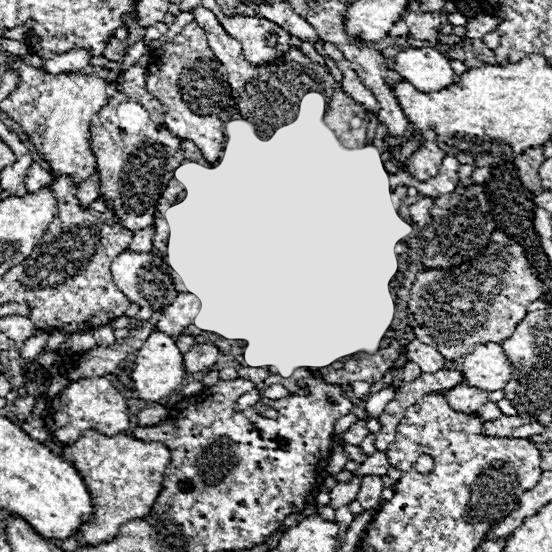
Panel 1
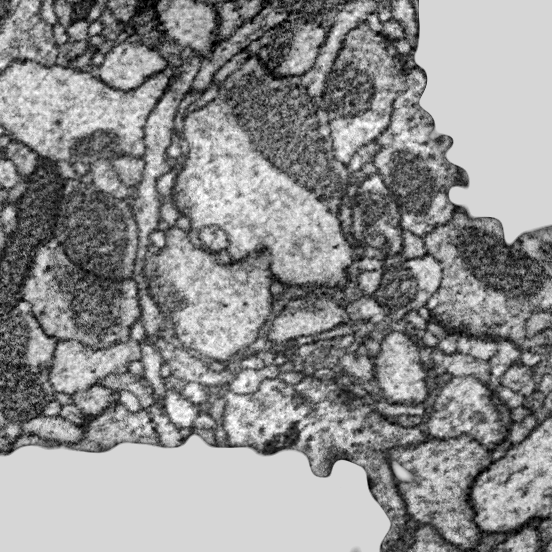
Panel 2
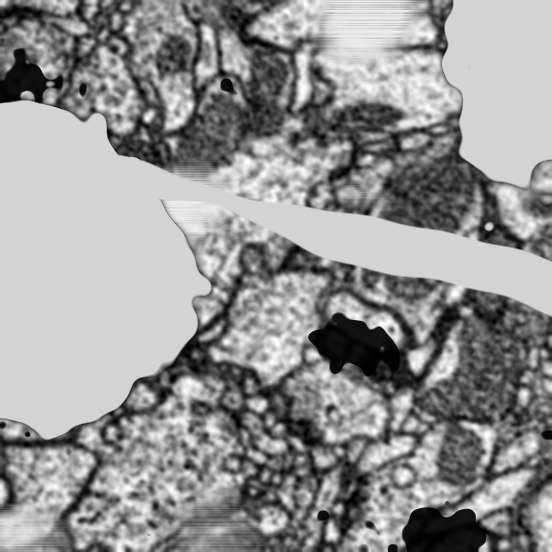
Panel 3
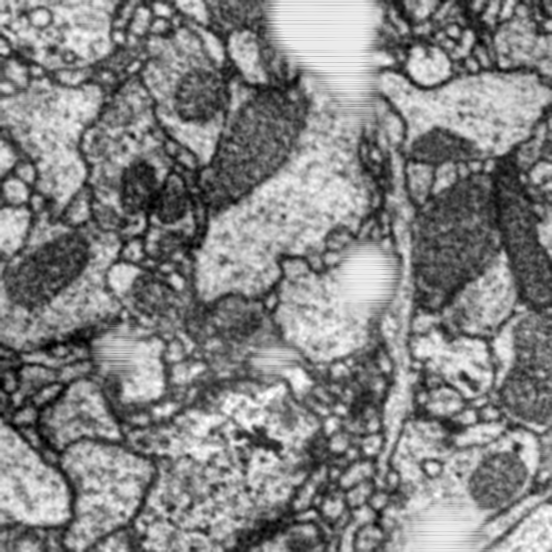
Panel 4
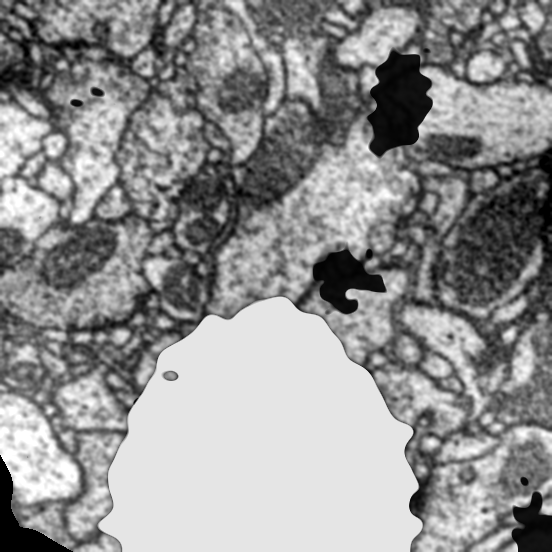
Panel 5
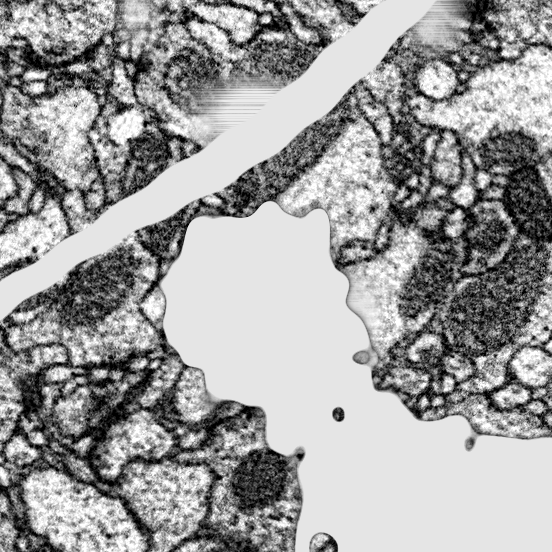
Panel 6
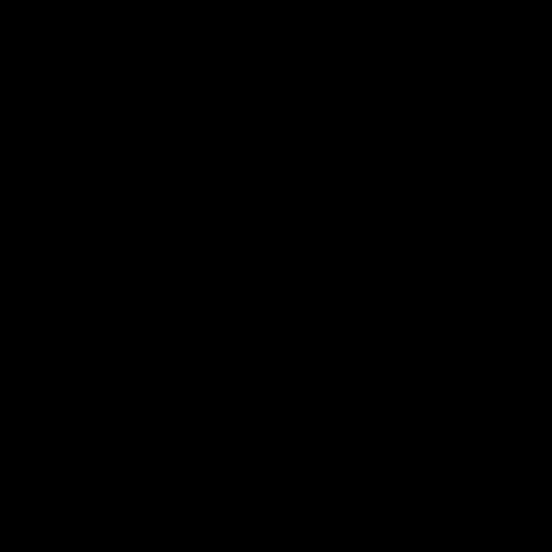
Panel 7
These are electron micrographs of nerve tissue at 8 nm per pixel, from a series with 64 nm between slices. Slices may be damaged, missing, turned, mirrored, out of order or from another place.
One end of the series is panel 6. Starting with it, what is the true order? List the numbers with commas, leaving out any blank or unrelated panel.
6, 1, 2, 4, 5, 3

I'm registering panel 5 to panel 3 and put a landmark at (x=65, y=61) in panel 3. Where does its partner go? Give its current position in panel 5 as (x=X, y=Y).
(x=128, y=100)

